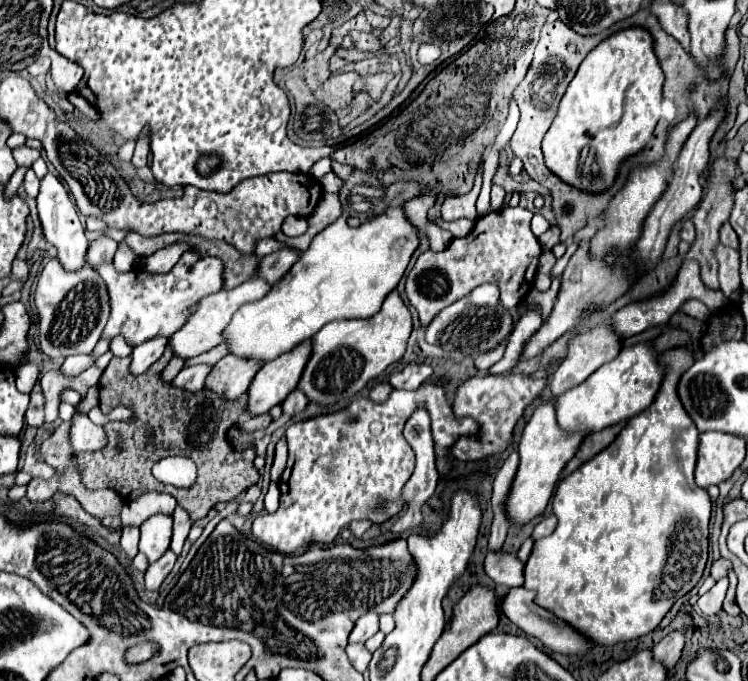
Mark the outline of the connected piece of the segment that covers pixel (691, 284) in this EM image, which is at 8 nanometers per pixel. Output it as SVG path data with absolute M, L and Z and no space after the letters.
M684 261L680 271L678 271L678 277L674 281L674 285L658 295L658 297L652 297L648 301L640 301L640 303L630 303L626 305L624 309L620 309L616 315L610 317L610 329L620 335L620 339L624 337L632 337L636 333L642 333L646 329L652 329L652 327L662 327L670 321L670 317L677 311L680 311L682 305L689 299L700 299L702 303L706 303L710 307L710 311L718 311L718 307L722 307L726 303L726 297L722 291L708 291L708 287L702 285L704 281L700 279L700 265L696 261Z

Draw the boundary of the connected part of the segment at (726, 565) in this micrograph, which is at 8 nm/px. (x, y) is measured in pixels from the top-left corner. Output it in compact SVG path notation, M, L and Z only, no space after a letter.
M720 559L720 561L716 561L716 563L712 565L710 575L712 575L714 579L722 579L722 577L728 577L728 571L730 571L730 569L732 569L732 563L726 561L726 559Z

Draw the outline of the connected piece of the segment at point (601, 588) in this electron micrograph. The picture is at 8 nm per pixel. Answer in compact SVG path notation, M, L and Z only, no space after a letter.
M680 345L680 347L668 349L666 353L658 355L658 363L664 367L664 379L662 379L662 385L658 389L654 403L648 409L644 409L640 415L630 419L622 427L618 437L604 451L600 451L588 463L580 465L574 473L560 479L556 493L552 497L552 511L558 517L558 525L556 525L556 529L550 537L534 541L532 555L526 563L524 587L536 591L536 603L550 609L562 621L572 623L572 627L576 627L586 637L590 637L596 645L614 645L614 643L638 639L638 637L650 633L664 619L664 615L670 611L670 607L680 597L684 597L700 581L700 577L704 573L704 567L706 567L706 561L708 561L708 523L710 523L712 501L710 501L708 491L696 487L696 483L694 483L694 467L696 467L696 451L698 451L698 445L700 445L700 431L696 431L692 417L684 411L680 397L676 395L676 385L680 381L680 375L684 375L684 369L688 369L694 361L696 361L696 353L694 353L692 345Z

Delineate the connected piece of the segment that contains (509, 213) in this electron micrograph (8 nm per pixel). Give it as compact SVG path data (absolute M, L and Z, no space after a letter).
M508 207L488 213L476 219L476 227L460 239L454 239L444 251L426 251L418 257L416 265L406 279L406 297L420 315L422 327L428 327L432 319L450 303L456 303L468 295L474 287L490 281L500 289L500 305L512 311L522 303L530 291L538 257L542 253L536 235L530 231L532 213L522 207Z

